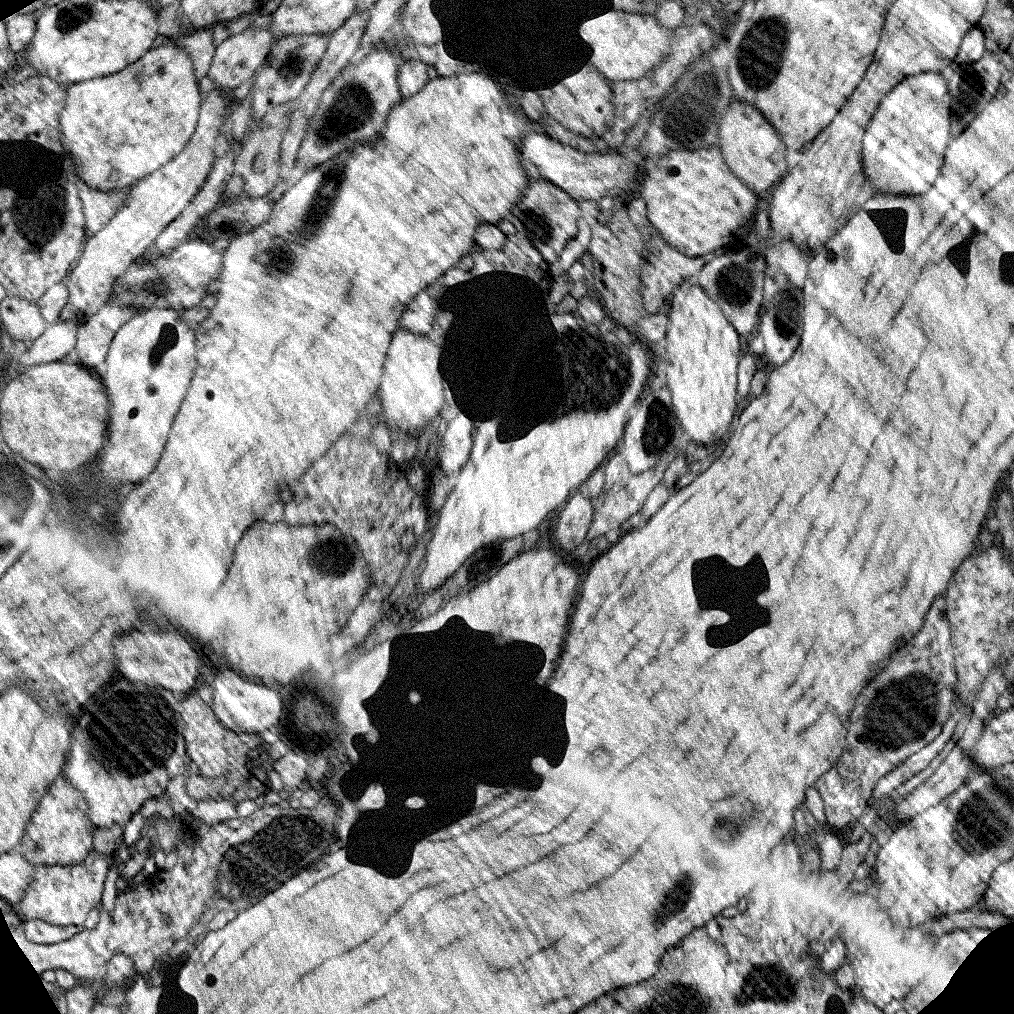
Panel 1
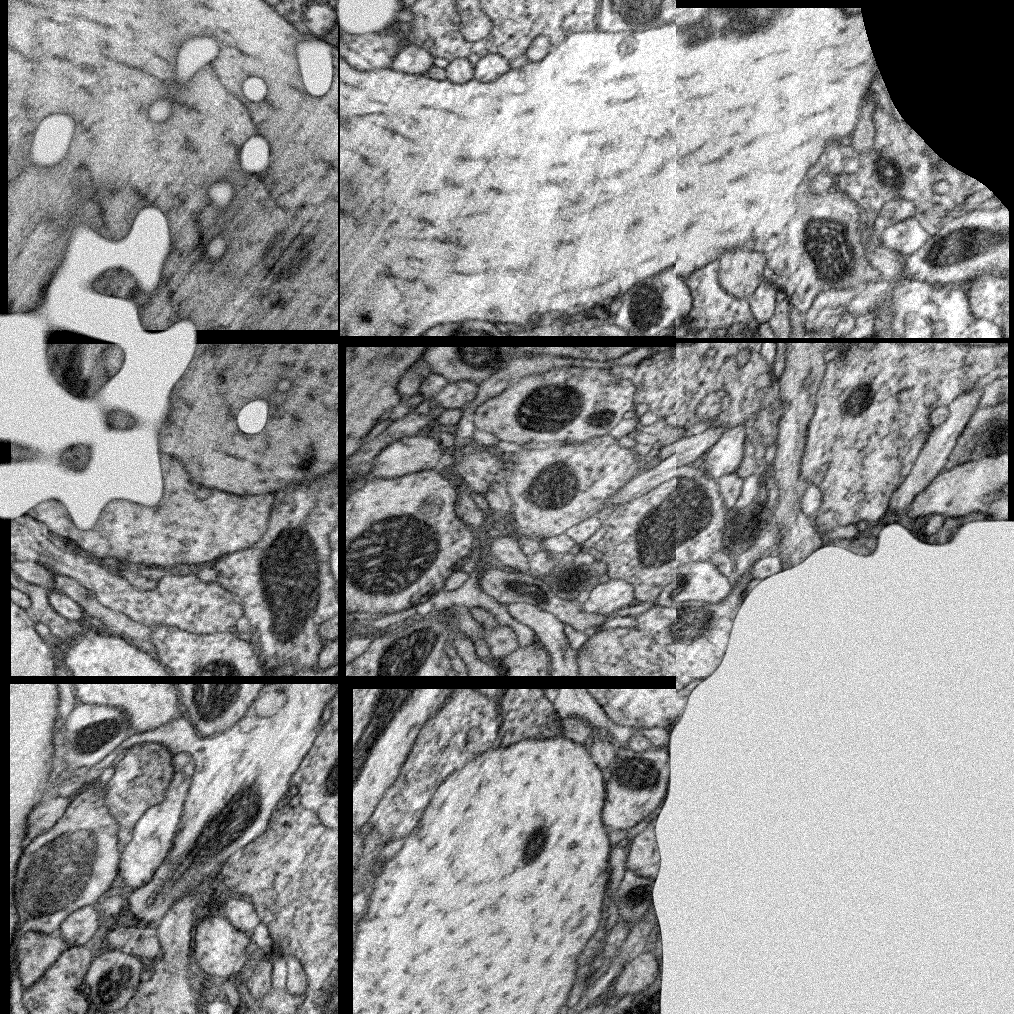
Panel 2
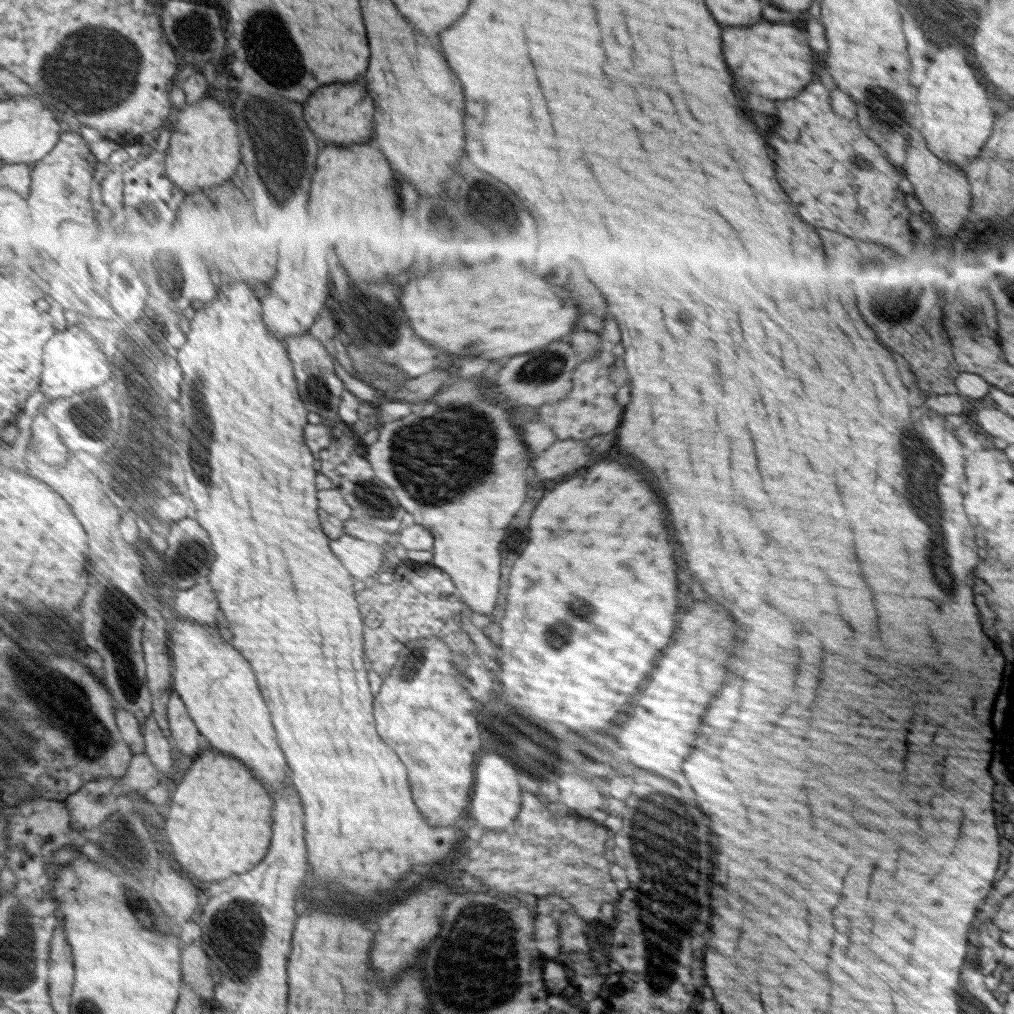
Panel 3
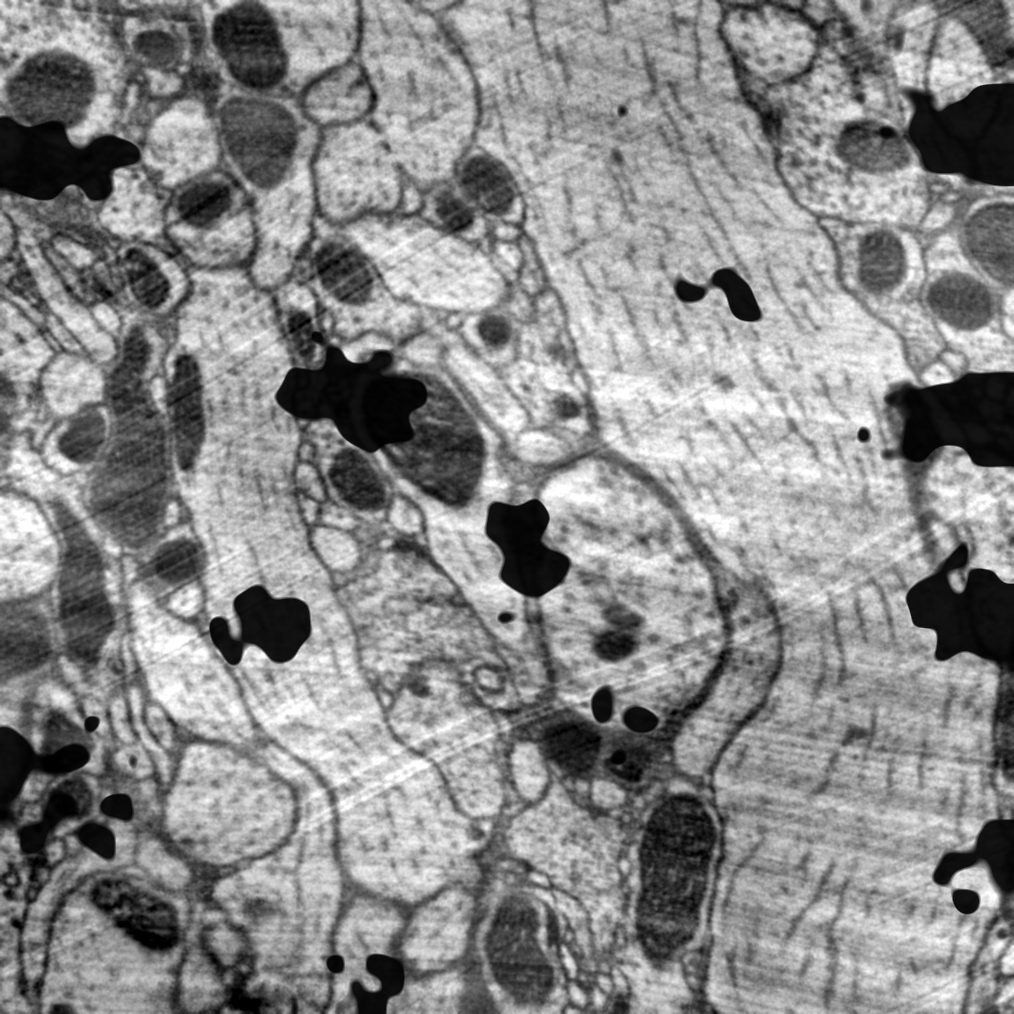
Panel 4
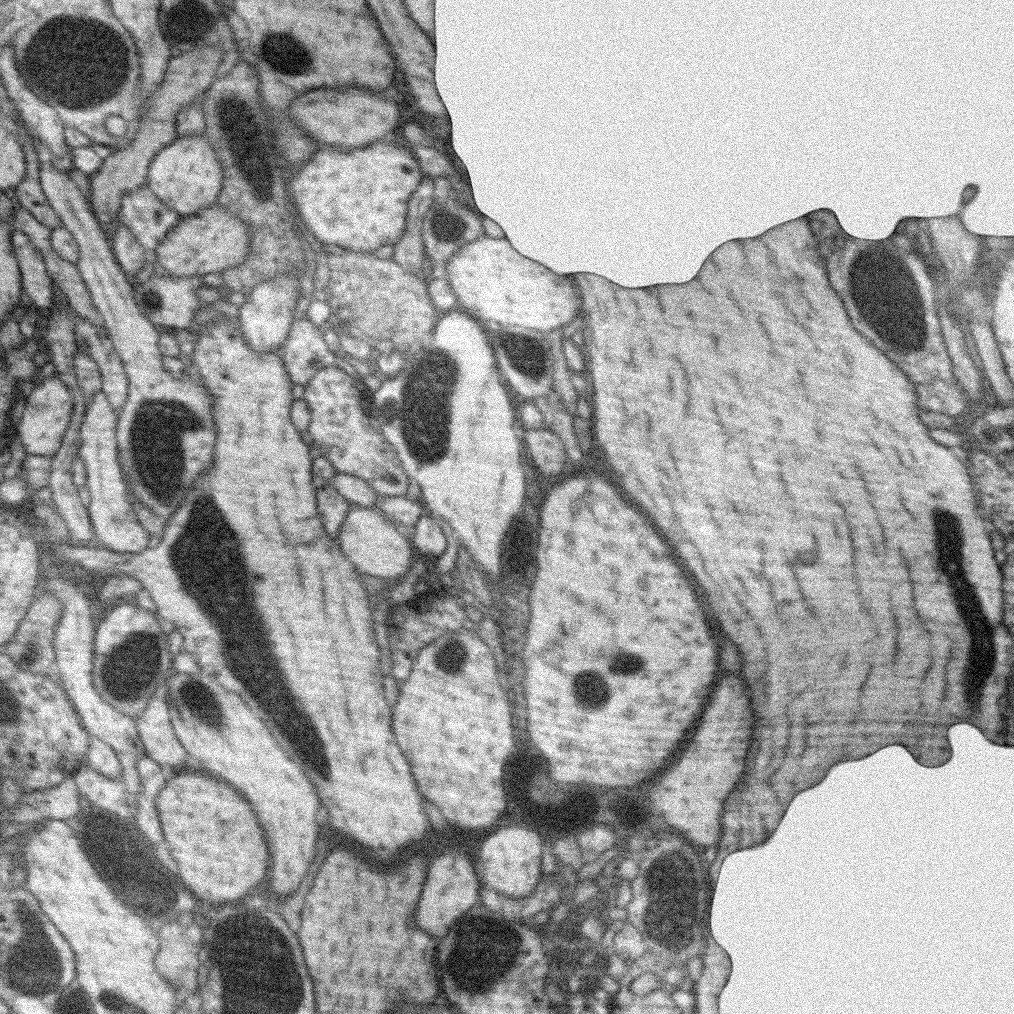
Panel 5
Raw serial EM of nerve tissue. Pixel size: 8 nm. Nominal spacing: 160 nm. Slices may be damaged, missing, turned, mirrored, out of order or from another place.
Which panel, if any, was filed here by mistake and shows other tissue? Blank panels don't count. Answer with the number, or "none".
2

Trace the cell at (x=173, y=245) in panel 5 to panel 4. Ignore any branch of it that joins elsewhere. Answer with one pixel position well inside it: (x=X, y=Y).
(x=211, y=221)

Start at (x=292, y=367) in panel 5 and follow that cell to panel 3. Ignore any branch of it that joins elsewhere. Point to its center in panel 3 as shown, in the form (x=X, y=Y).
(x=319, y=386)

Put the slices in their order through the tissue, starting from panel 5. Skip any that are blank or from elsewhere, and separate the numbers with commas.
5, 1, 3, 4

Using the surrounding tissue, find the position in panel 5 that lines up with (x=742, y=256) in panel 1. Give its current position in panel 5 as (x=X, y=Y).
(x=439, y=185)

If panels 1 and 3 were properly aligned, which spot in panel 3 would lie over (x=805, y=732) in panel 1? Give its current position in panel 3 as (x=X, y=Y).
(x=871, y=382)

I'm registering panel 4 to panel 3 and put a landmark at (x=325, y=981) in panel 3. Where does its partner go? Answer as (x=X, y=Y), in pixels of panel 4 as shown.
(x=378, y=949)

